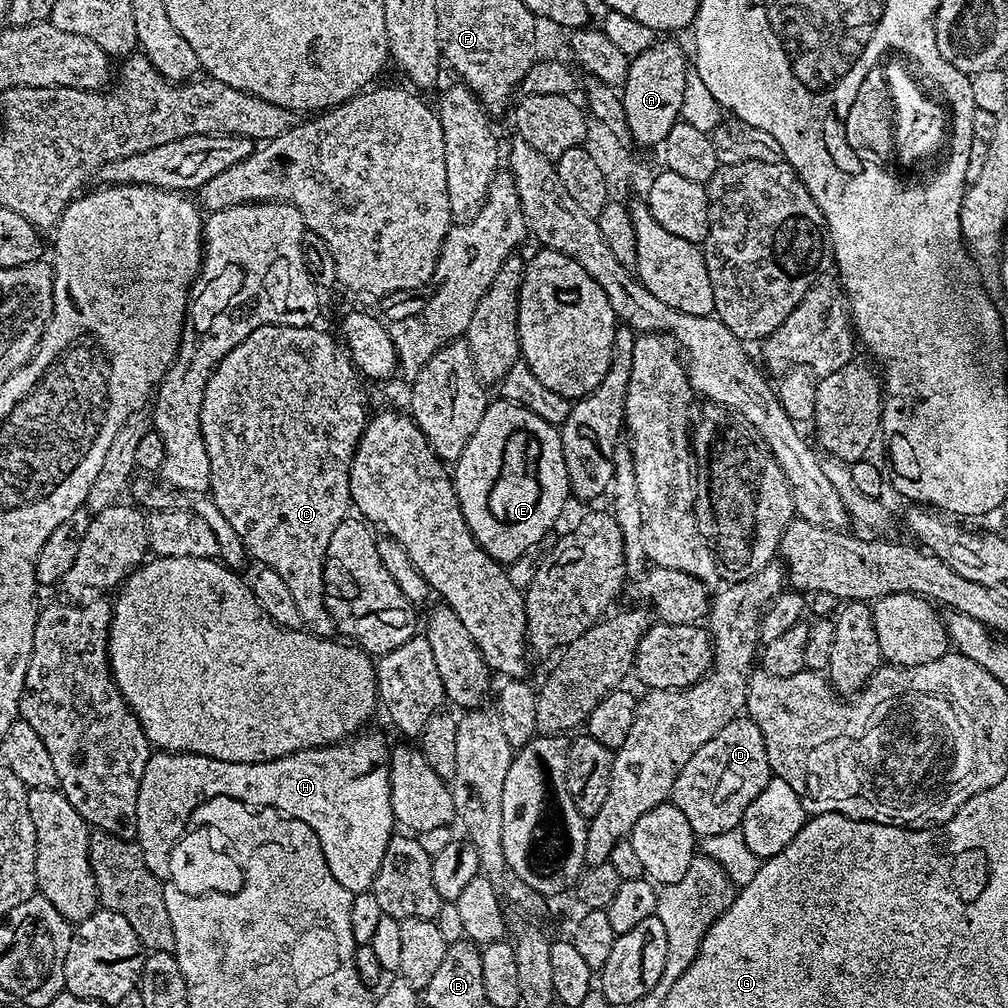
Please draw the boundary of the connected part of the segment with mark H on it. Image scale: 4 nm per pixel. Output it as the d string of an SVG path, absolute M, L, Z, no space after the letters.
M364 735L331 746L305 748L303 752L261 764L235 764L191 754L152 754L146 762L141 789L138 790L135 836L142 858L146 858L146 866L150 866L156 876L167 877L171 851L189 827L192 811L204 800L225 796L257 810L271 810L292 820L306 822L306 826L318 834L318 842L322 842L322 854L326 854L330 874L334 874L334 878L338 878L338 882L354 894L369 891L382 866L386 846L392 841L397 823L392 809L390 751L382 737Z

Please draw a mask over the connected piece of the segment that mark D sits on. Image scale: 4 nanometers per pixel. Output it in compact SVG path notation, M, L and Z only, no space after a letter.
M737 718L686 762L674 782L670 802L686 814L686 822L690 822L697 837L724 835L739 829L746 808L766 790L772 777L762 730L750 719Z

